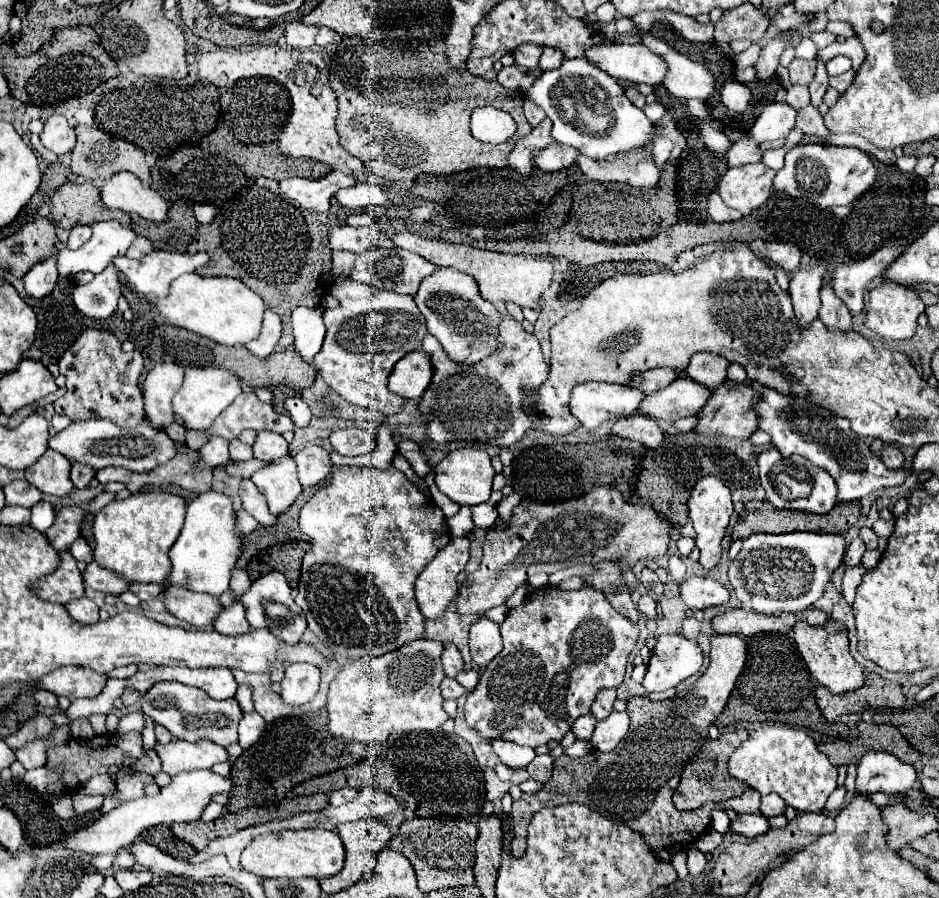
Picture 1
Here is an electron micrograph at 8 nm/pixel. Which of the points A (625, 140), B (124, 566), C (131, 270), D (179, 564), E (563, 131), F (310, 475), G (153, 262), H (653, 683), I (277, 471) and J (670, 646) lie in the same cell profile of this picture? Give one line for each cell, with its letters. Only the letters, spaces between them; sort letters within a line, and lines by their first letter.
A E
B
C G
D
F
H J
I

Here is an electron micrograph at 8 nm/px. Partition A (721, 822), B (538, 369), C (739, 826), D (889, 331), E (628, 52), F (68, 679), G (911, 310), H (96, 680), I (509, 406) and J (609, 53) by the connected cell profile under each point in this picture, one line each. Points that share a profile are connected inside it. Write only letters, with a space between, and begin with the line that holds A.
A
B I
C
D G
E J
F H

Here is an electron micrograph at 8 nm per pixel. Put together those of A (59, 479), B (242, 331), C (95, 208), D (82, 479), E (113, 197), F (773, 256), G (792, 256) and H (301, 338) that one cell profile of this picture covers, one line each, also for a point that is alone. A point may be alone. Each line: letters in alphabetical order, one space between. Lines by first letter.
A
B
C
D
E
F G
H

